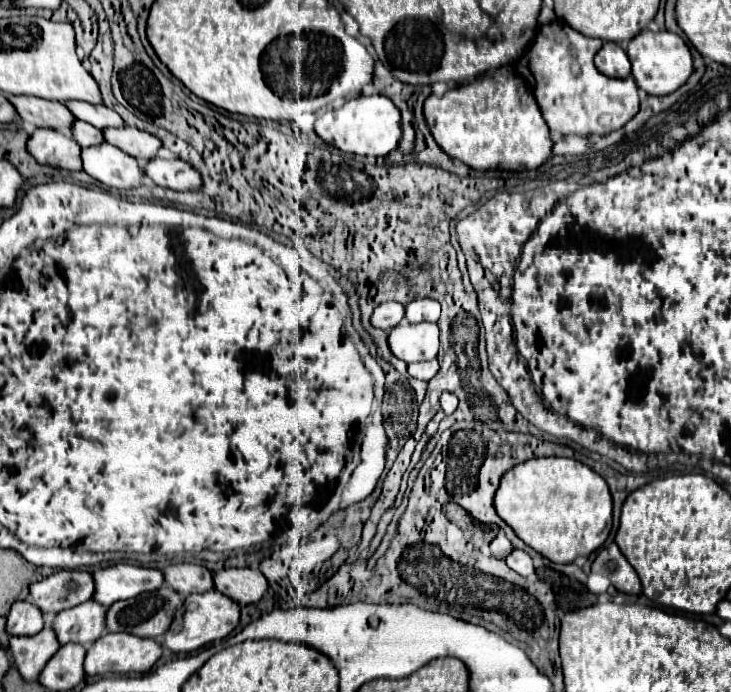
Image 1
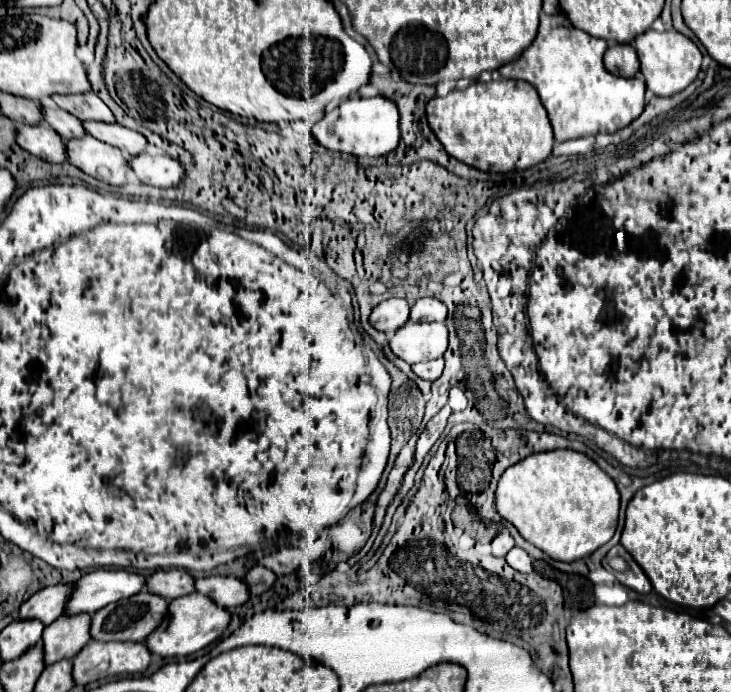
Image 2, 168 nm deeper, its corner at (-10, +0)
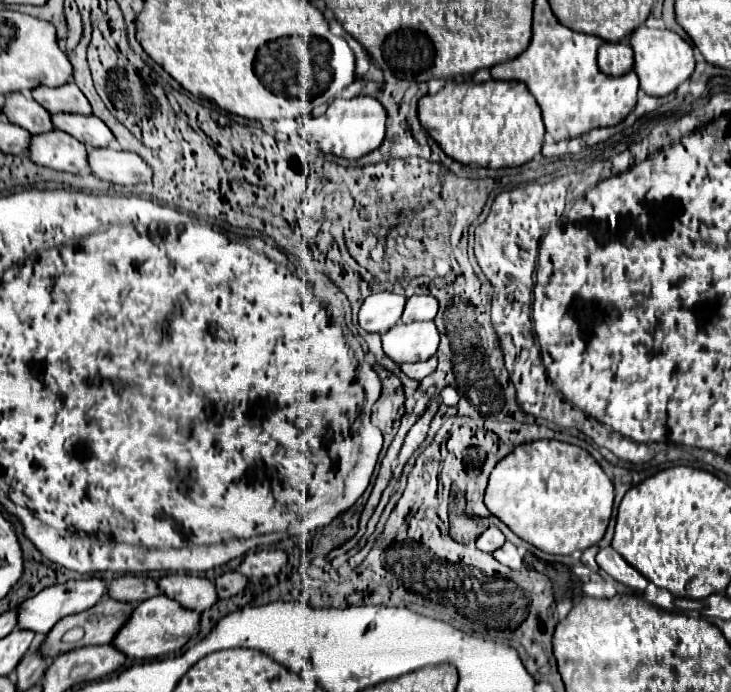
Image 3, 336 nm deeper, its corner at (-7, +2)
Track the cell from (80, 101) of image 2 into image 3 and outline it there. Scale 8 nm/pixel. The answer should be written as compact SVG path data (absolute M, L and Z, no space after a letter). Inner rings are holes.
M71 80L61 88L49 88L49 86L39 86L33 90L33 98L51 114L55 112L65 112L65 114L83 114L91 116L91 104L85 98L85 94L79 90L79 86Z

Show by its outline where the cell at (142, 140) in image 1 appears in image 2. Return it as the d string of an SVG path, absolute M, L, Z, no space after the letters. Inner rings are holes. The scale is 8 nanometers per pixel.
M84 122L84 130L100 142L116 146L118 150L126 152L128 156L136 156L148 144L146 138L134 130L128 130L118 124L104 124L104 122Z

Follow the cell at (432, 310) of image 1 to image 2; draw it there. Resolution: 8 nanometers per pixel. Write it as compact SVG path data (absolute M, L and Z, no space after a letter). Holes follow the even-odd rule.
M418 298L410 308L412 322L444 322L446 306L438 298Z

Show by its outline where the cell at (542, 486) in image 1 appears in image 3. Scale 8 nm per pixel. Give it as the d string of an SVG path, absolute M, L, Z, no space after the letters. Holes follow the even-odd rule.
M539 440L517 446L493 468L485 504L521 540L549 554L571 554L603 538L613 510L613 484L587 450Z

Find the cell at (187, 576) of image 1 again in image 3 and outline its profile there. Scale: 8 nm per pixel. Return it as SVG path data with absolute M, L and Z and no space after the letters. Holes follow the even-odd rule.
M125 574L121 578L115 578L109 584L109 596L115 600L121 600L121 602L139 604L139 602L149 600L159 594L161 594L161 586L159 586L157 578L151 578L151 576Z

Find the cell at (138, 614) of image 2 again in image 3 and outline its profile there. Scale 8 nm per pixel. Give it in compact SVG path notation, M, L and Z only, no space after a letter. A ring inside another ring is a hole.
M105 598L105 600L97 602L93 608L85 610L85 612L65 616L47 634L47 640L51 640L51 648L47 650L47 654L55 656L61 650L81 648L81 646L91 646L91 644L111 644L113 638L117 636L117 632L131 618L133 610L135 610L135 604L131 604L131 602L121 602L121 600ZM73 626L81 626L85 630L85 636L79 642L67 644L61 638Z

